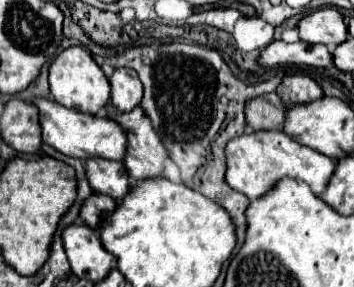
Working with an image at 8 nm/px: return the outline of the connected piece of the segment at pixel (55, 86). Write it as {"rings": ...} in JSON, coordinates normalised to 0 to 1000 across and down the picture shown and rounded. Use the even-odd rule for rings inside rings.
{"rings":[[[198,160],[153,202],[136,244],[136,286],[141,286],[141,328],[158,355],[243,397],[271,397],[311,348],[305,272],[294,265],[288,237],[266,216],[254,181],[232,160]]]}

